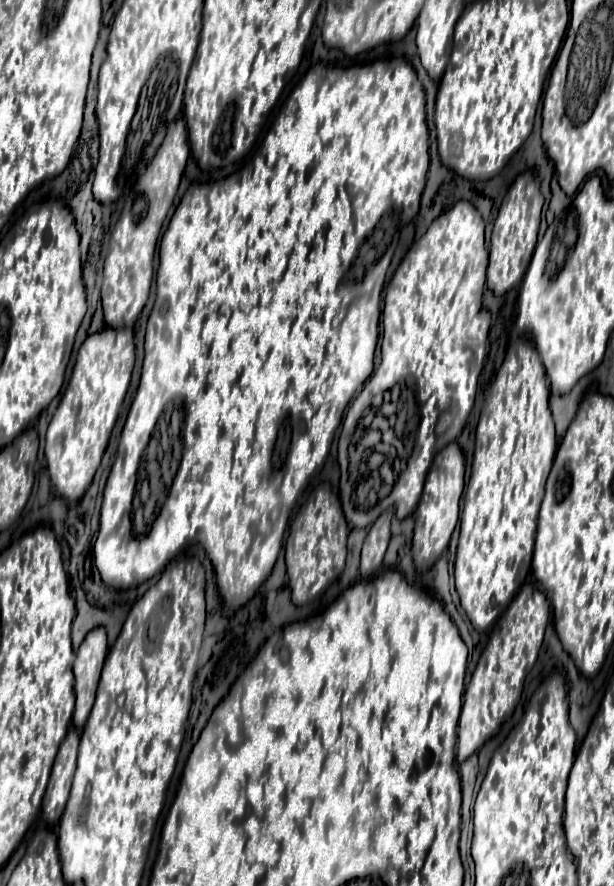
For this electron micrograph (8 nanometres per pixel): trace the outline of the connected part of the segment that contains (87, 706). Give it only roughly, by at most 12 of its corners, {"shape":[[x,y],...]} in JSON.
{"shape":[[92,628],[74,660],[76,708],[84,728],[92,710],[108,640]]}

